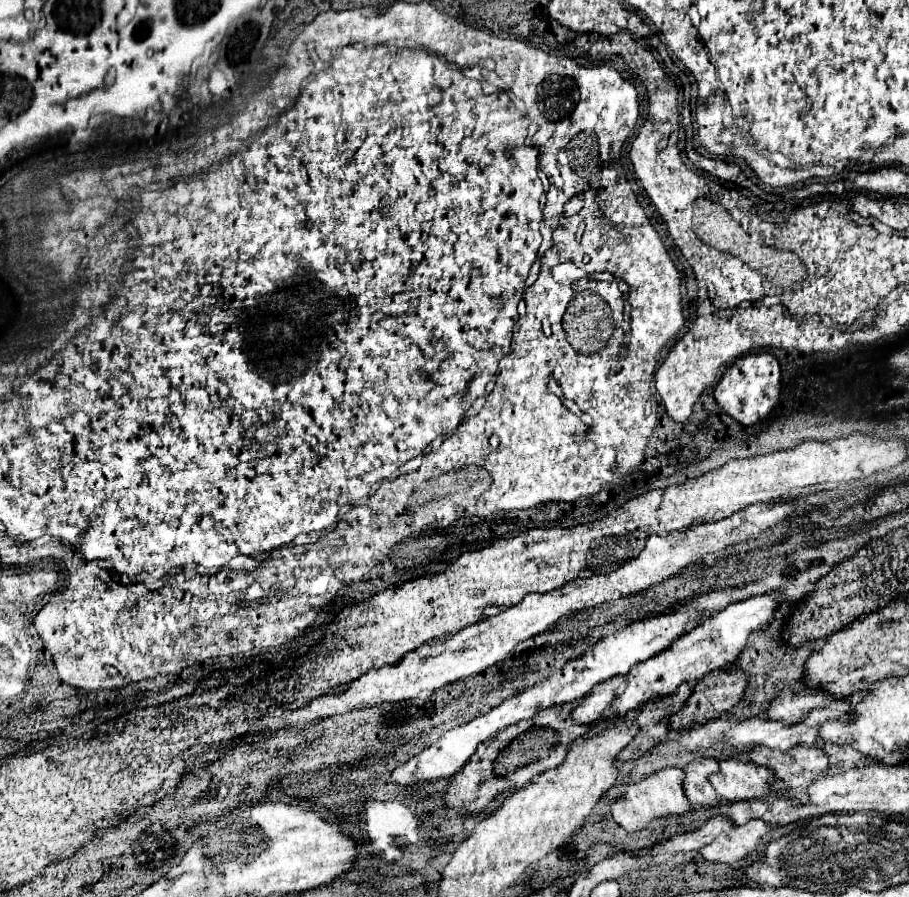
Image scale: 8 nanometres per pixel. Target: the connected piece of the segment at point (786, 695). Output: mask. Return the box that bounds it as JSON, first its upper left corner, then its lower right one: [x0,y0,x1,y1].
[767,690,835,724]

